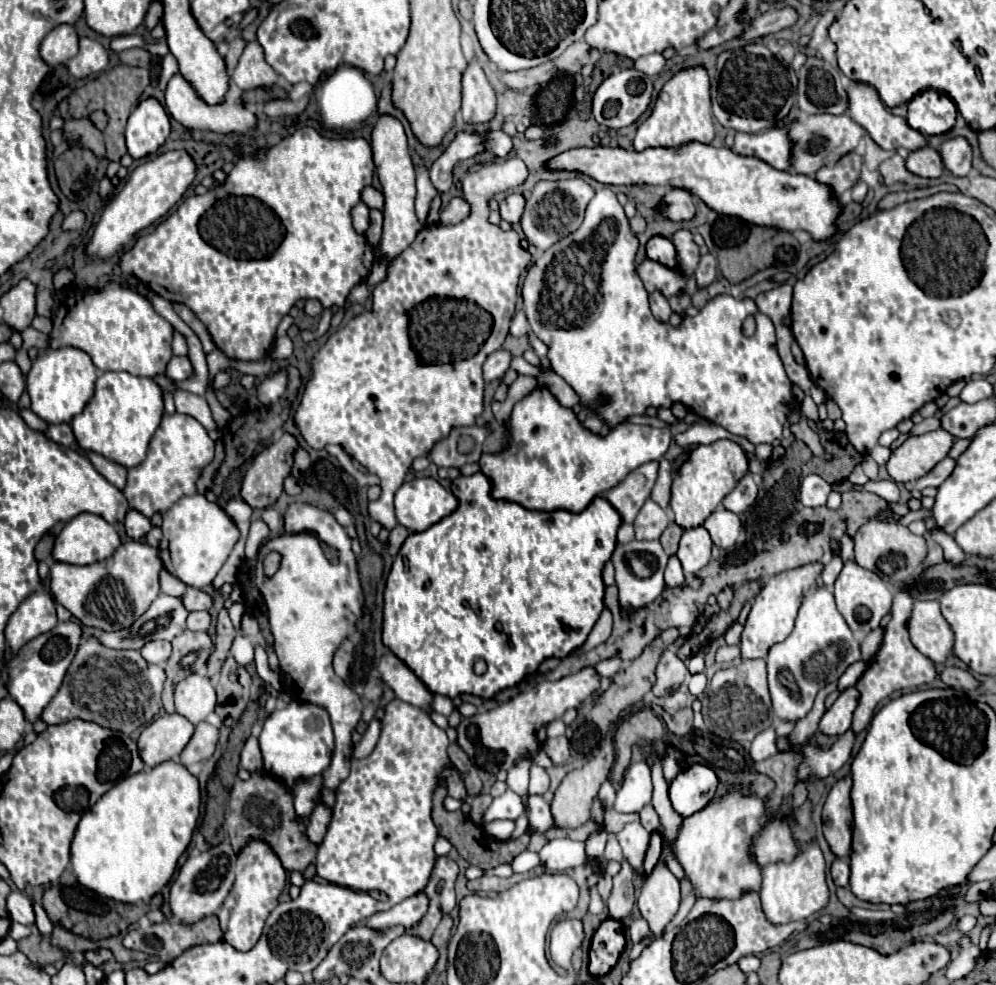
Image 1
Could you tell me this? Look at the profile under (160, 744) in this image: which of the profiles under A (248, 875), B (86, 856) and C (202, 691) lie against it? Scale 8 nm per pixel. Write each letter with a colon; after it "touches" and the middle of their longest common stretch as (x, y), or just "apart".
A: apart
B: touches (158, 764)
C: touches (185, 717)

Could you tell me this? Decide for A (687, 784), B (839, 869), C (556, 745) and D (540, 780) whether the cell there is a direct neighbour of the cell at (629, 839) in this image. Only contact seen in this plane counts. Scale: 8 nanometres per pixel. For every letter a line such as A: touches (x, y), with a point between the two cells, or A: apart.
A: apart
B: apart
C: apart
D: apart

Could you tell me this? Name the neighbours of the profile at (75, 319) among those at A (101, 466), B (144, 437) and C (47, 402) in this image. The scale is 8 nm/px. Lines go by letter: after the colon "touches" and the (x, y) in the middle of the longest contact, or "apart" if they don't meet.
A: apart
B: touches (128, 373)
C: touches (78, 349)

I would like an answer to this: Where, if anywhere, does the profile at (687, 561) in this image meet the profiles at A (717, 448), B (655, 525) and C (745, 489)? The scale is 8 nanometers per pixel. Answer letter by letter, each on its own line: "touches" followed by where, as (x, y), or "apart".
A: touches (693, 527)
B: apart
C: apart

